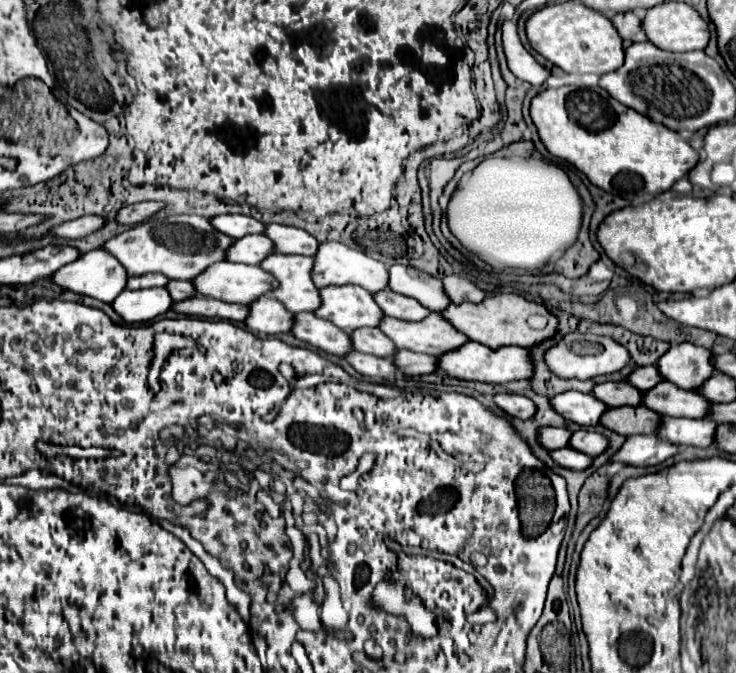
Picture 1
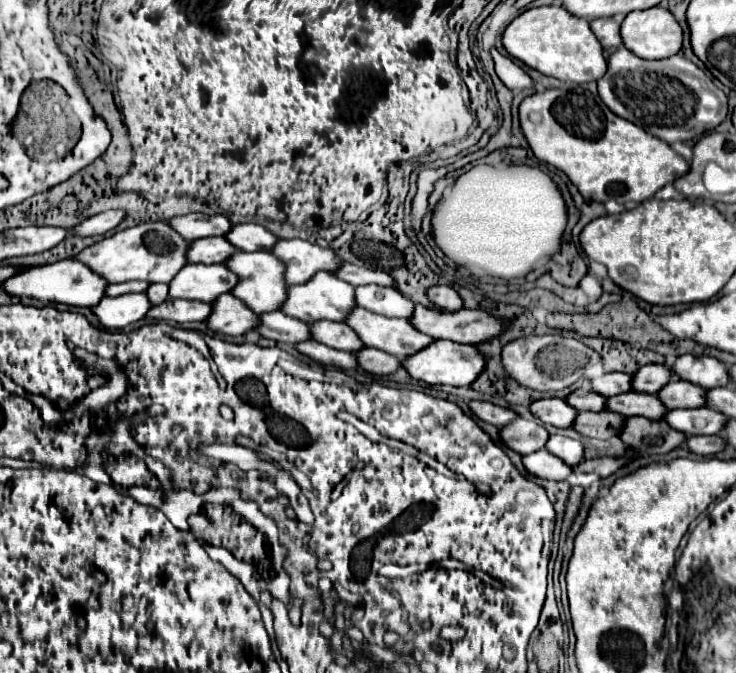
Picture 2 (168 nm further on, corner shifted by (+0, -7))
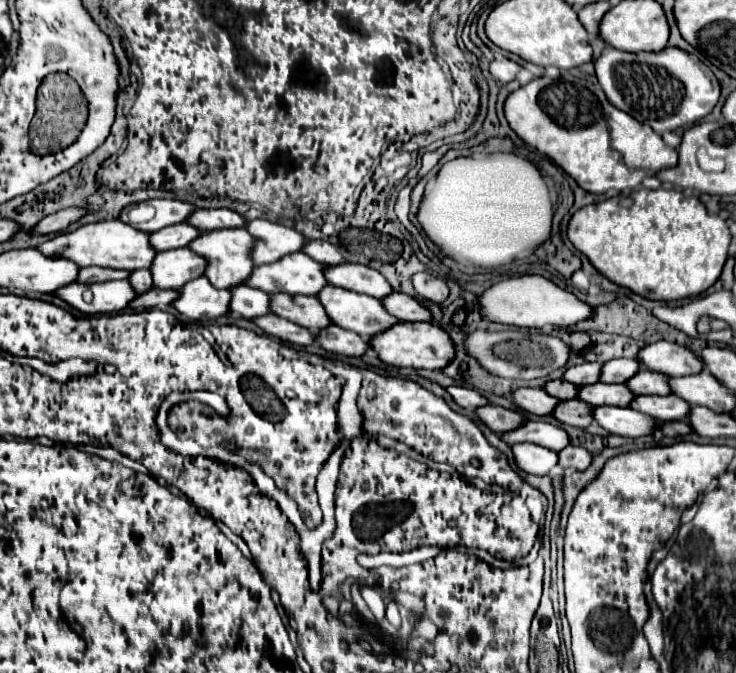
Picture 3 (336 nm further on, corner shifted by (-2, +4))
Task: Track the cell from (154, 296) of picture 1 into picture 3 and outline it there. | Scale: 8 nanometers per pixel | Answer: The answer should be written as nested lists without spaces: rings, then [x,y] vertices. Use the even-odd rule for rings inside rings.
[[[113,280],[101,284],[67,284],[55,292],[57,298],[83,314],[113,314],[123,310],[137,294],[129,280]]]

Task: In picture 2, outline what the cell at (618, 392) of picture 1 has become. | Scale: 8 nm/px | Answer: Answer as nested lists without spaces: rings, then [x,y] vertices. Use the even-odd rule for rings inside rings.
[[[577,389],[567,397],[567,403],[571,407],[575,407],[577,411],[605,411],[605,401],[607,397],[599,395],[597,391],[585,391],[585,389]]]

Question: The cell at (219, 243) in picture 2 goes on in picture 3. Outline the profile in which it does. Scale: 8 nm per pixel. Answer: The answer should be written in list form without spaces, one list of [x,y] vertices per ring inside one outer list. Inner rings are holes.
[[[173,224],[173,228],[161,228],[157,232],[149,234],[149,244],[153,244],[153,250],[173,250],[187,246],[191,240],[195,240],[201,232],[197,228],[191,228],[185,224]]]

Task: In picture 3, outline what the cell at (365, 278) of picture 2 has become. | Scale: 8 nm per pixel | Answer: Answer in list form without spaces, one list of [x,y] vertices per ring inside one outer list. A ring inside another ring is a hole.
[[[309,240],[309,244],[305,244],[305,248],[301,248],[307,256],[311,256],[313,260],[321,262],[321,264],[341,264],[343,258],[339,256],[337,248],[325,240]]]

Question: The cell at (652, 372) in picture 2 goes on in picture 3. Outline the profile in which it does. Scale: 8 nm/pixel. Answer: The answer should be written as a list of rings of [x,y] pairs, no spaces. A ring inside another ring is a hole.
[[[619,358],[619,360],[609,360],[601,366],[601,382],[615,384],[615,382],[625,382],[631,376],[635,376],[641,370],[639,360],[629,360],[629,358]]]

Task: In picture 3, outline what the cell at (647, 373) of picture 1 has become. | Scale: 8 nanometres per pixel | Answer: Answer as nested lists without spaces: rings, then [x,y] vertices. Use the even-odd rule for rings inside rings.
[[[579,364],[579,366],[569,366],[565,370],[565,380],[569,380],[571,384],[595,384],[599,380],[599,370],[601,370],[601,364]]]

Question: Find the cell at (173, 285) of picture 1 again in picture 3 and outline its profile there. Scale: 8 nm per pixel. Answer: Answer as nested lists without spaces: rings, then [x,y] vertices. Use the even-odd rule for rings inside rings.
[[[133,270],[129,274],[129,284],[133,284],[133,290],[137,294],[147,292],[149,288],[153,288],[153,280],[151,280],[151,272],[149,270]]]

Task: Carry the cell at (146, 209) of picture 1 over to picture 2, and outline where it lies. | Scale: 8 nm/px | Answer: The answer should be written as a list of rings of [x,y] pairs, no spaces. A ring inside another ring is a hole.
[[[105,211],[91,219],[85,219],[81,225],[71,229],[75,235],[103,235],[107,231],[113,231],[127,215],[123,211]]]

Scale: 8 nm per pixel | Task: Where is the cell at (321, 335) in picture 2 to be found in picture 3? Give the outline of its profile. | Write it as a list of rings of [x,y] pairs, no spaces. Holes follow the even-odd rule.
[[[285,292],[269,294],[269,310],[289,322],[295,322],[307,330],[319,330],[331,324],[315,296],[291,296]]]

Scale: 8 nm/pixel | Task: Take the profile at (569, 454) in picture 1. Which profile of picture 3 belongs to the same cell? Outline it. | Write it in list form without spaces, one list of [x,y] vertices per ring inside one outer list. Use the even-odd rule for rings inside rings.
[[[529,442],[513,444],[511,450],[515,456],[515,464],[527,474],[543,476],[557,464],[557,452],[537,444],[529,444]]]

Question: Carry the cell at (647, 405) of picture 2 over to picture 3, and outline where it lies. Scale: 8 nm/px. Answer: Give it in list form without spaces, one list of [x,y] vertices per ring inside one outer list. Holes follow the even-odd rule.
[[[597,382],[597,384],[585,384],[577,388],[577,398],[591,404],[591,406],[601,406],[601,404],[609,404],[609,406],[627,406],[635,394],[627,390],[625,384],[605,384],[605,382]]]

